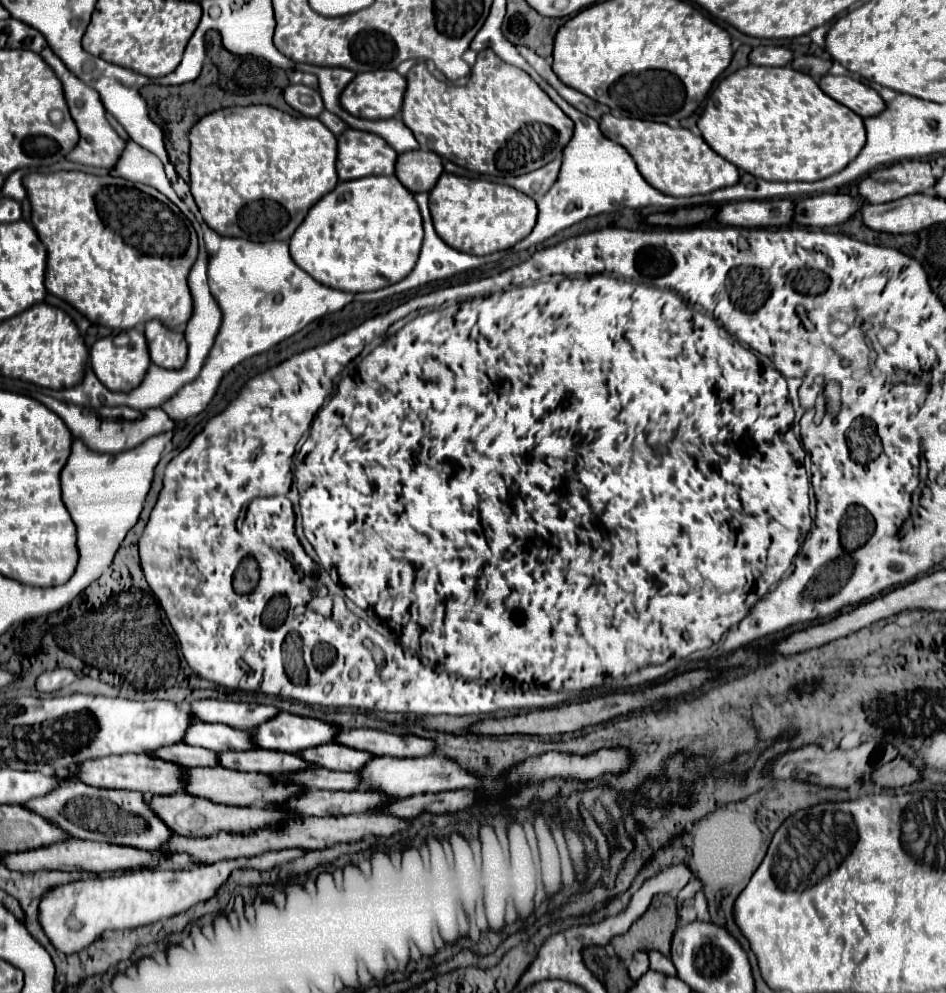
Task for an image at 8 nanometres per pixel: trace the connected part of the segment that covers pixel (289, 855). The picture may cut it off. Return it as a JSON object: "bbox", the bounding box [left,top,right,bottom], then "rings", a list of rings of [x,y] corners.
{"bbox":[39,849,301,953],"rings":[[[301,849],[269,851],[255,857],[239,857],[217,861],[213,865],[197,867],[197,871],[163,871],[163,869],[135,869],[131,873],[115,873],[111,877],[97,877],[73,881],[49,889],[39,903],[39,925],[49,941],[61,953],[77,953],[89,947],[105,929],[131,929],[159,919],[173,917],[195,903],[207,901],[227,881],[233,869],[273,869],[275,865],[301,857]]]}

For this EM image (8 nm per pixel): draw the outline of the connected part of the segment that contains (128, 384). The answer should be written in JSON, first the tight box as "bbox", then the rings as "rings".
{"bbox":[89,329,151,391],"rings":[[[129,329],[127,337],[129,339],[125,343],[119,343],[115,335],[109,335],[105,339],[97,339],[97,343],[91,347],[91,353],[89,353],[89,363],[91,363],[97,379],[111,391],[133,391],[143,381],[143,377],[151,365],[143,331]]]}

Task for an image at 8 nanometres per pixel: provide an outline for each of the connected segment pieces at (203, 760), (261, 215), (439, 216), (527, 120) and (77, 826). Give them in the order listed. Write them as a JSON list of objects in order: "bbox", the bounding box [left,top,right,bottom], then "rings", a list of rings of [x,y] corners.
[{"bbox":[145,743,217,767],"rings":[[[175,743],[173,747],[159,747],[157,751],[145,751],[145,755],[157,755],[157,759],[179,761],[183,767],[213,767],[217,765],[217,755],[201,747],[189,747],[185,743]]]},{"bbox":[191,105,337,241],"rings":[[[269,105],[219,109],[199,119],[191,133],[191,195],[203,215],[203,221],[223,237],[241,237],[249,241],[289,241],[305,219],[311,205],[337,185],[337,139],[319,121],[309,117],[291,117]]]},{"bbox":[429,173,537,255],"rings":[[[443,173],[437,185],[431,189],[429,209],[439,237],[449,247],[469,255],[491,255],[495,251],[505,251],[525,239],[537,221],[537,205],[533,199],[529,199],[529,195],[509,185],[451,173]]]},{"bbox":[401,49,573,175],"rings":[[[491,49],[477,53],[471,77],[465,85],[437,81],[425,63],[415,63],[405,75],[407,89],[401,107],[403,123],[413,131],[423,149],[435,151],[439,157],[465,167],[479,175],[523,175],[553,161],[573,135],[573,121],[549,99],[549,95],[521,69],[501,61]]]},{"bbox":[23,783,171,851],"rings":[[[61,783],[57,791],[49,791],[41,799],[31,799],[23,803],[31,811],[37,811],[49,823],[57,823],[69,837],[81,841],[101,841],[113,845],[127,845],[141,851],[157,851],[163,839],[171,837],[169,827],[149,811],[149,805],[143,793],[137,791],[113,791],[113,789],[95,789],[83,783]]]}]

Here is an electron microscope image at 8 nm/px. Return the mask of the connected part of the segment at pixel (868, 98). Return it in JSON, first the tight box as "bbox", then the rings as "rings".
{"bbox":[819,75,885,117],"rings":[[[823,75],[819,81],[819,87],[823,93],[833,97],[837,103],[849,107],[855,111],[859,117],[873,117],[885,109],[885,101],[877,95],[875,89],[869,85],[855,81],[851,77],[835,77],[835,75]]]}

